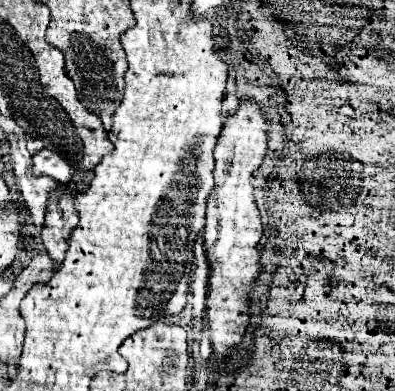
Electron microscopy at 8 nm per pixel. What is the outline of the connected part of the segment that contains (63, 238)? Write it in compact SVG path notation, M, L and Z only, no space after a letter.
M70 189L56 191L48 201L46 225L42 229L42 241L46 253L52 255L54 269L58 269L64 261L64 253L68 251L68 233L76 229L78 215L74 209L74 193Z

